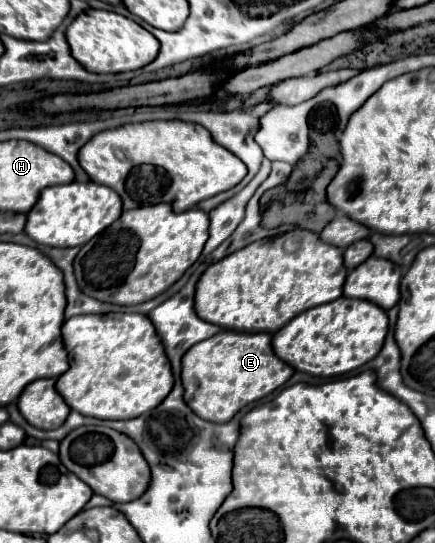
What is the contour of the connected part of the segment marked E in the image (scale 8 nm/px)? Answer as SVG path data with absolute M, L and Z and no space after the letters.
M219 331L217 335L193 345L183 355L183 397L185 403L193 407L197 415L201 415L201 419L223 423L245 405L259 401L279 389L291 375L293 369L273 353L269 333Z

